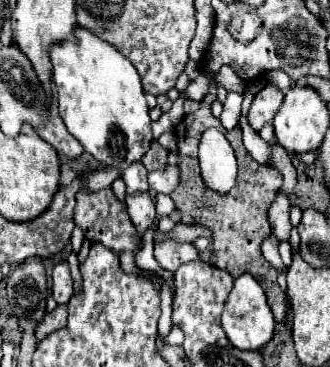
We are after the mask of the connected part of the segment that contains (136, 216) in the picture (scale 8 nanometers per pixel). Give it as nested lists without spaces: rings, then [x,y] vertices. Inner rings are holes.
[[[146,192],[132,194],[132,196],[126,196],[126,206],[128,206],[128,216],[136,228],[136,236],[140,240],[140,248],[142,248],[144,234],[146,234],[146,230],[150,230],[154,226],[154,220],[156,220],[154,200]]]

